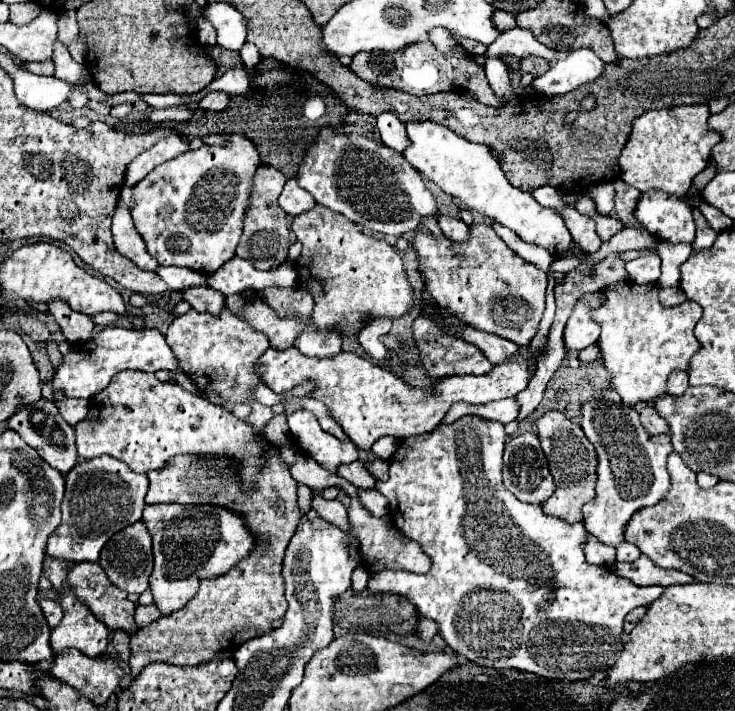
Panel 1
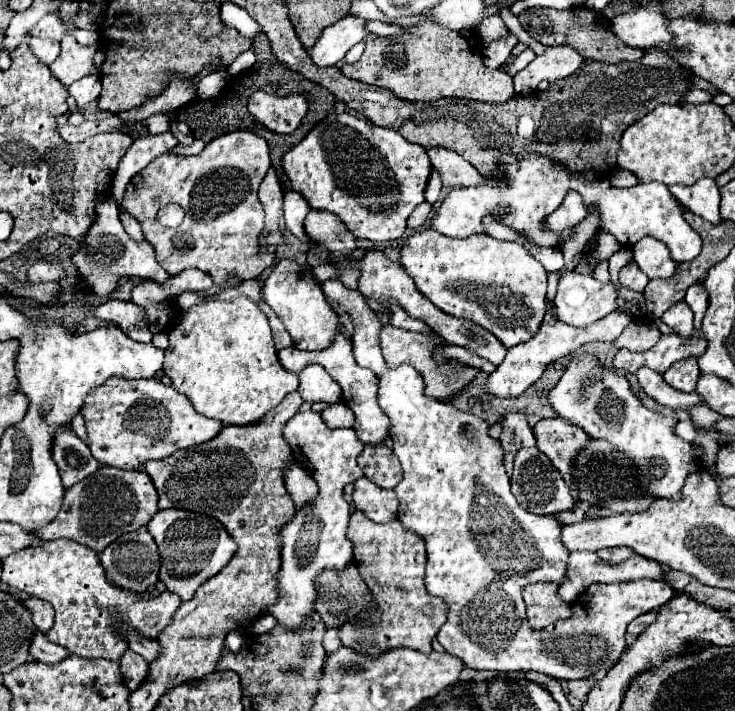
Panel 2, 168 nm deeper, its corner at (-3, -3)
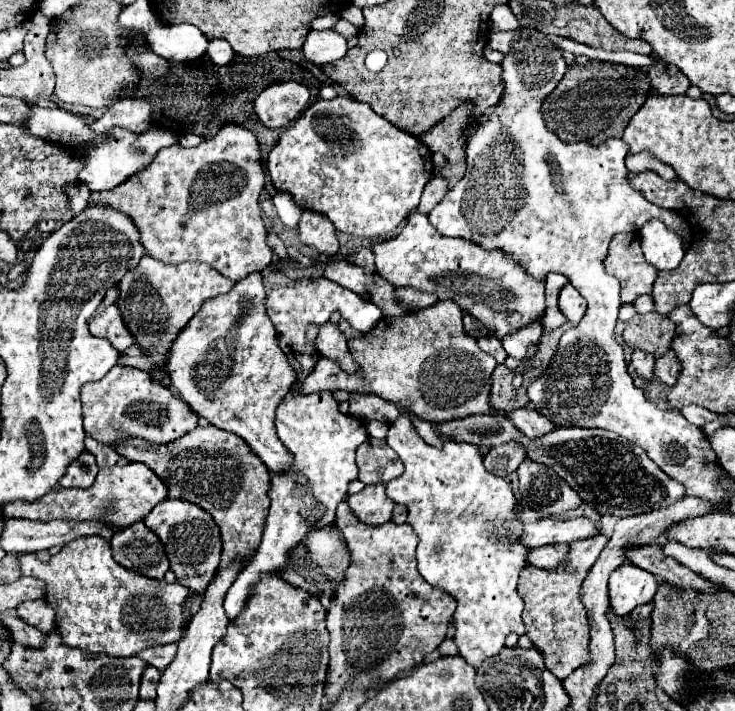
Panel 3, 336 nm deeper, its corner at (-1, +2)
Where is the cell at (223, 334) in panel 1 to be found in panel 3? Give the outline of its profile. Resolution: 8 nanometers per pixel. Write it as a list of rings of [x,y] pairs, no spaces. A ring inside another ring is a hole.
[[[252,273],[252,277],[234,283],[234,287],[226,295],[206,299],[200,311],[174,339],[168,351],[166,371],[170,375],[170,385],[190,405],[194,413],[204,417],[214,427],[242,437],[272,473],[282,475],[288,473],[288,469],[292,469],[294,455],[288,449],[284,449],[284,443],[276,435],[274,411],[284,401],[284,395],[292,389],[296,381],[296,371],[288,363],[284,351],[278,347],[276,329],[272,327],[272,321],[266,315],[264,301],[266,291],[262,287],[260,273]]]

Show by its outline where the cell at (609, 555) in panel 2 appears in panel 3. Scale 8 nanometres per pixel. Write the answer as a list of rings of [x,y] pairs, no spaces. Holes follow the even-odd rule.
[[[596,535],[584,541],[576,541],[570,545],[572,553],[568,555],[568,565],[562,569],[546,571],[546,569],[536,569],[528,567],[520,573],[518,581],[518,593],[524,599],[524,625],[526,625],[526,635],[530,641],[542,651],[546,667],[562,681],[566,679],[574,669],[580,665],[588,663],[588,641],[590,641],[590,627],[588,627],[588,617],[586,609],[580,601],[580,585],[594,565],[596,557],[600,551],[608,545],[608,537]]]

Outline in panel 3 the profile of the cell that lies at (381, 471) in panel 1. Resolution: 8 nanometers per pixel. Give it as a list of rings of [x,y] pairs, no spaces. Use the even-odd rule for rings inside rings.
[[[368,437],[356,449],[356,463],[360,469],[358,479],[368,485],[388,483],[400,477],[404,471],[400,457],[388,447],[388,443],[384,439],[374,439],[374,437]]]

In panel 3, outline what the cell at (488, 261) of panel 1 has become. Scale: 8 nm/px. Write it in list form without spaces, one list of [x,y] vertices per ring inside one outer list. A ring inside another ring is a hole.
[[[418,211],[410,213],[398,237],[376,243],[372,251],[376,269],[388,283],[434,293],[440,301],[454,301],[462,311],[482,321],[496,339],[514,335],[544,315],[544,279],[528,275],[528,271],[502,249],[490,251],[468,239],[440,235],[428,223],[428,217]]]

